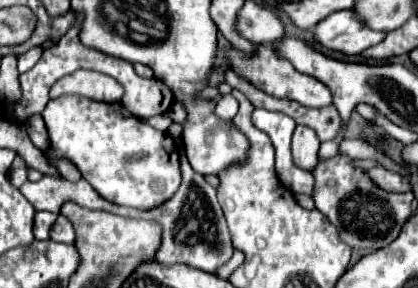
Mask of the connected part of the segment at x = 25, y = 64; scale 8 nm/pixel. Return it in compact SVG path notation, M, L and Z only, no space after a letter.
M49 40L49 42L45 42L41 48L31 48L31 50L27 50L25 54L21 54L21 56L19 56L19 72L31 70L31 68L35 66L35 62L39 62L39 58L41 58L41 54L43 54L43 48L49 48L49 46L53 46L53 44L55 44L55 42Z

